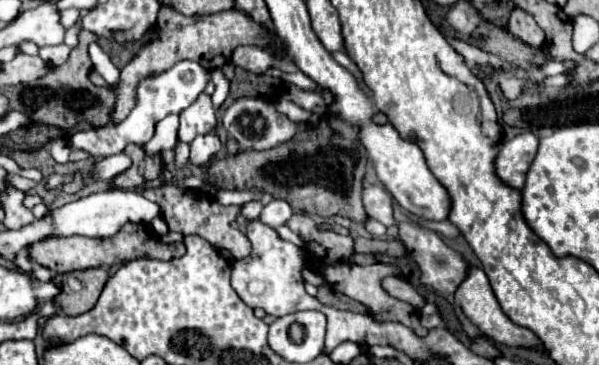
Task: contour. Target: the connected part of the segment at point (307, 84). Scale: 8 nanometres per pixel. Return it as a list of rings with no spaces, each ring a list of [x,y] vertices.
[[[269,70],[267,74],[271,74],[271,76],[279,76],[281,80],[285,80],[285,82],[291,82],[291,84],[295,84],[297,88],[301,88],[301,90],[313,90],[313,92],[317,92],[319,90],[319,86],[317,86],[317,82],[315,80],[311,80],[307,74],[303,74],[303,72],[295,72],[295,74],[283,74],[283,72],[279,72],[279,70]]]

